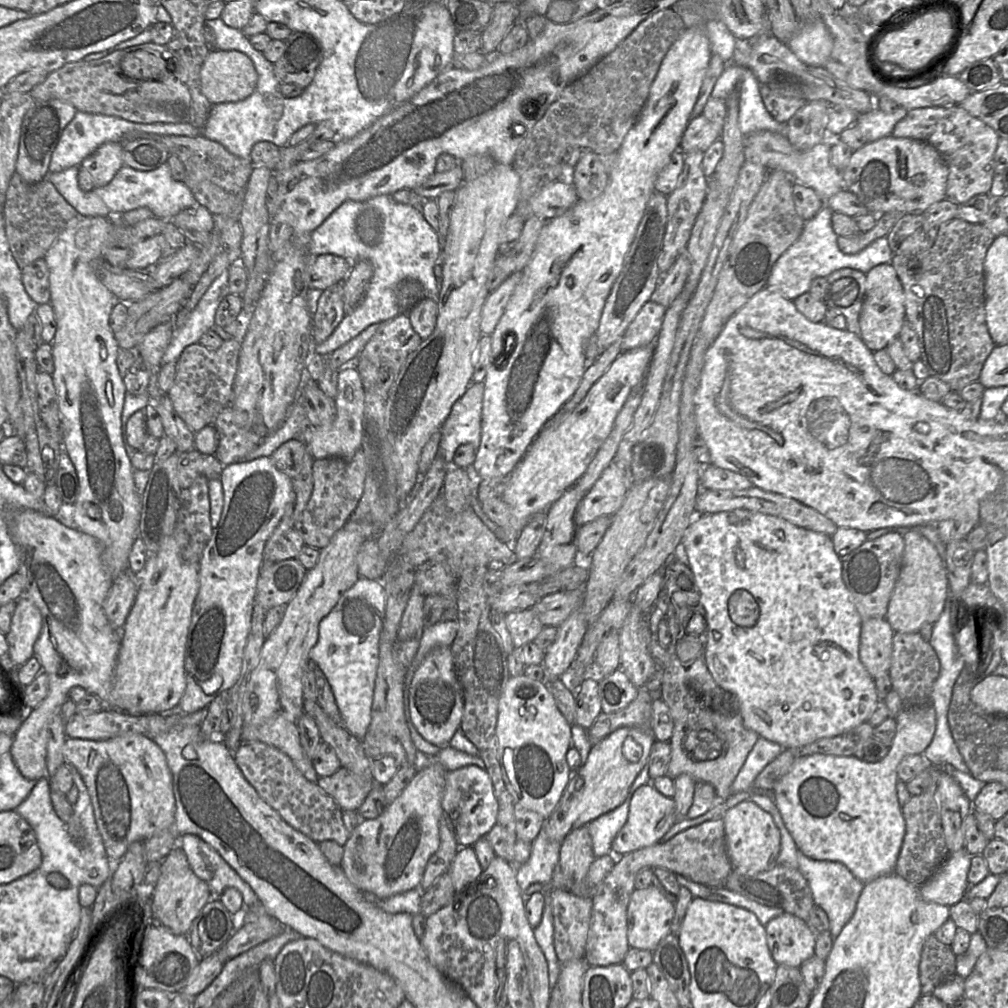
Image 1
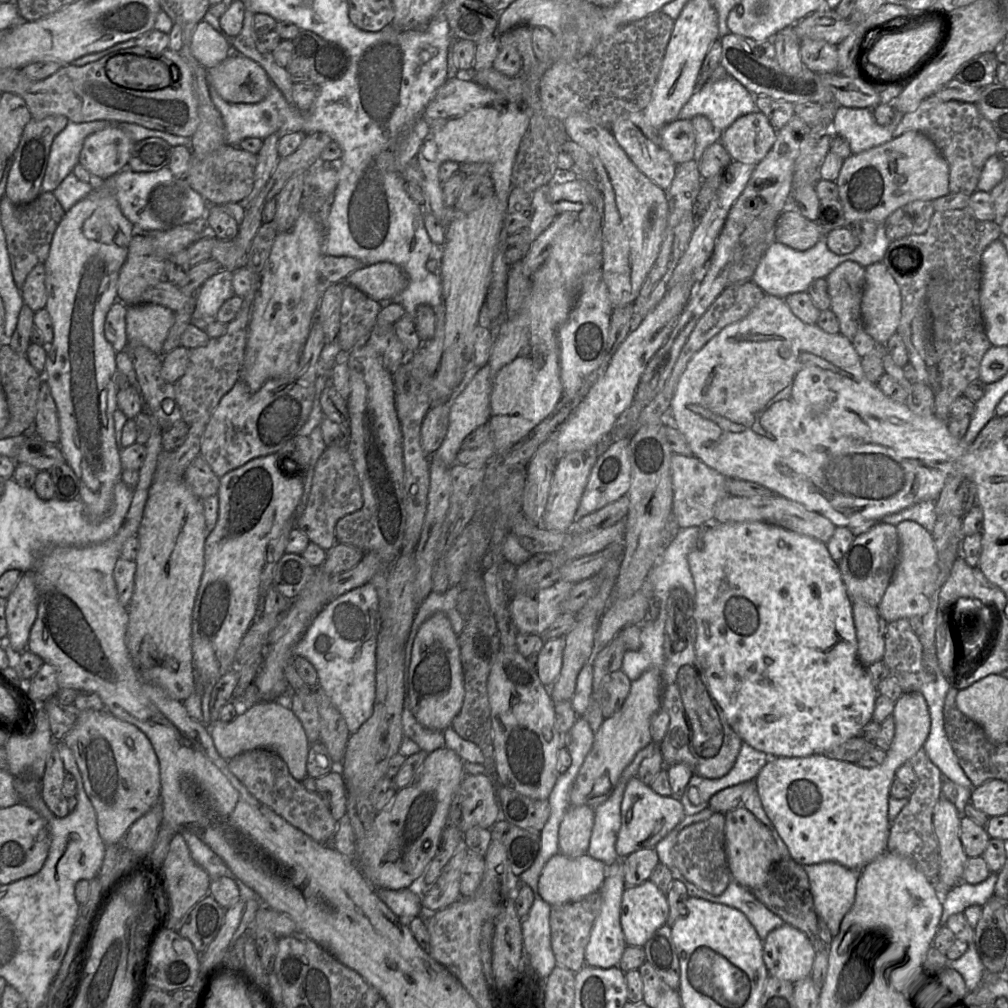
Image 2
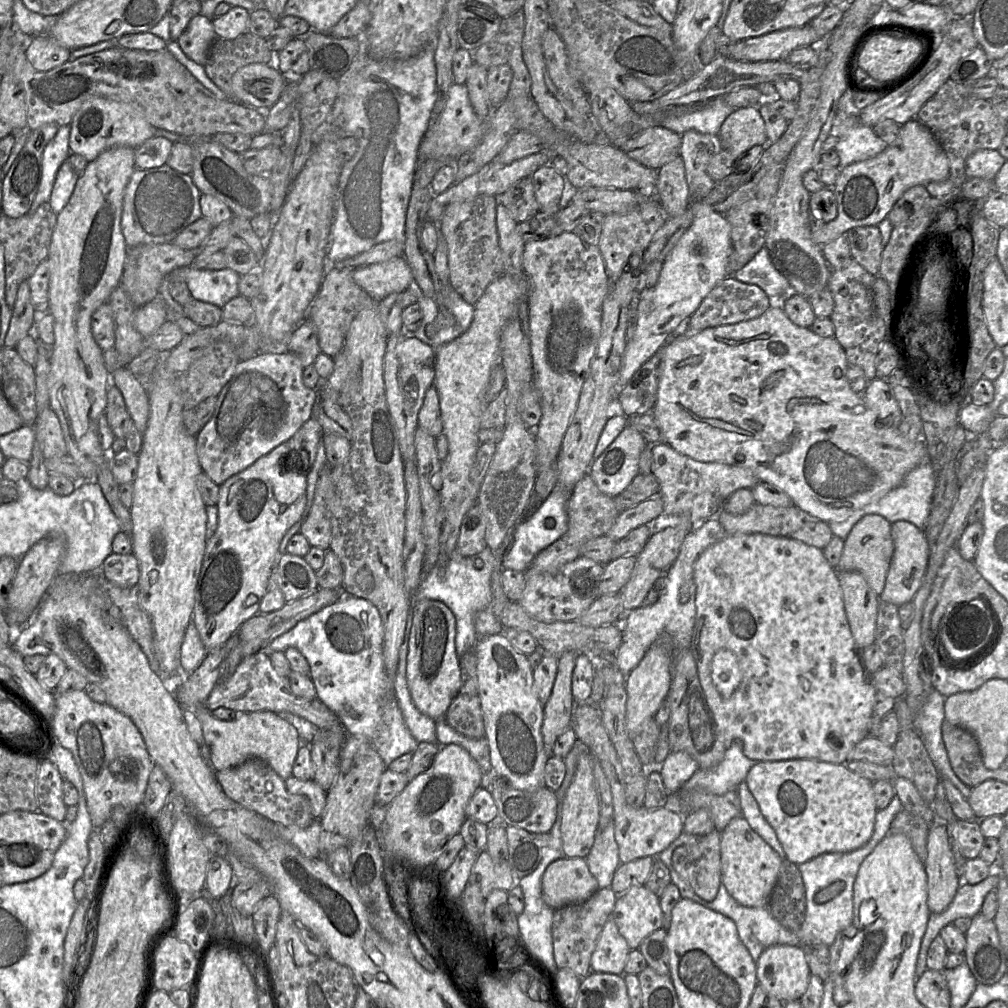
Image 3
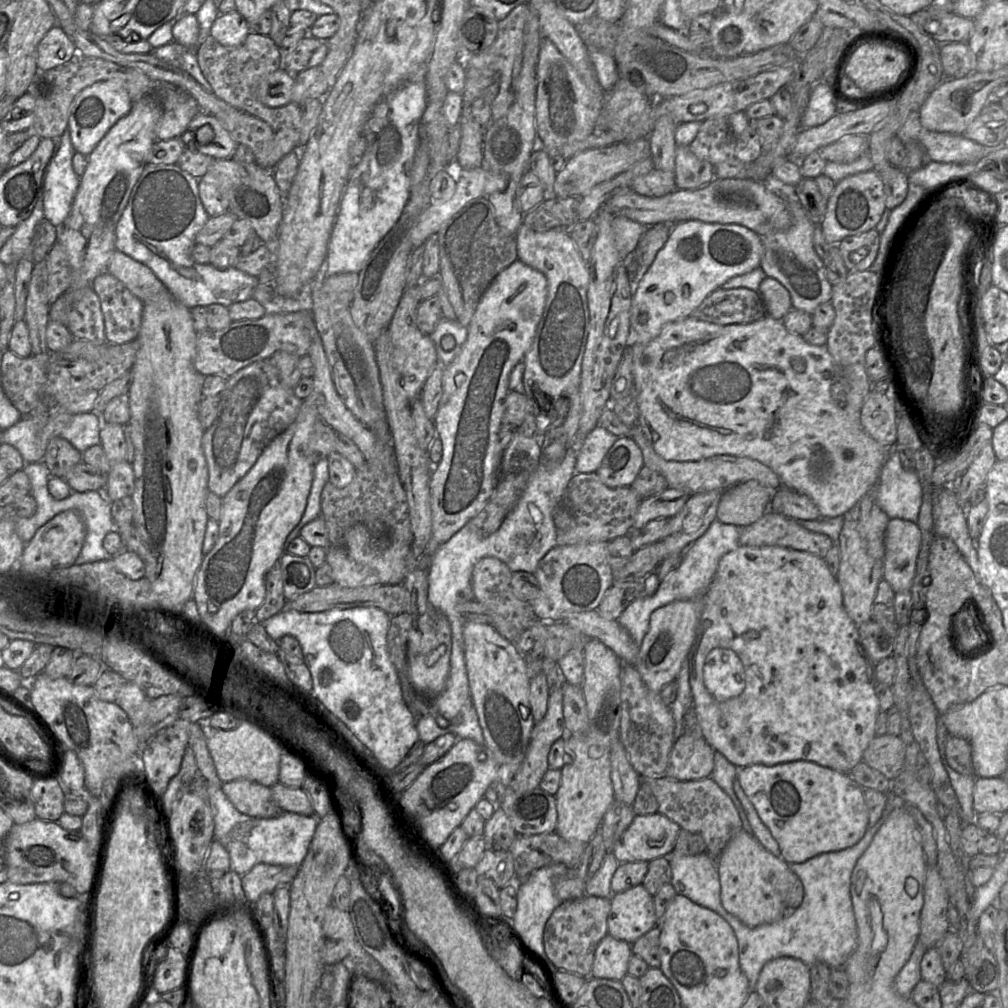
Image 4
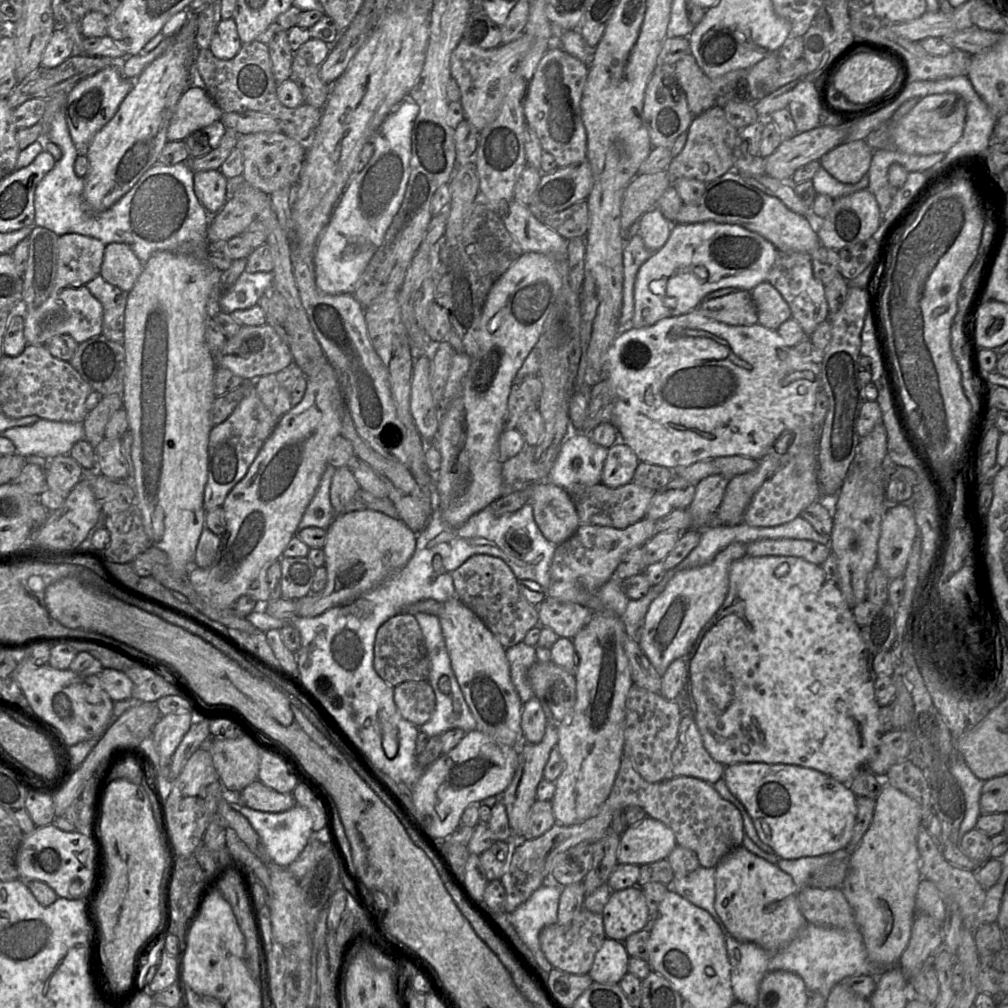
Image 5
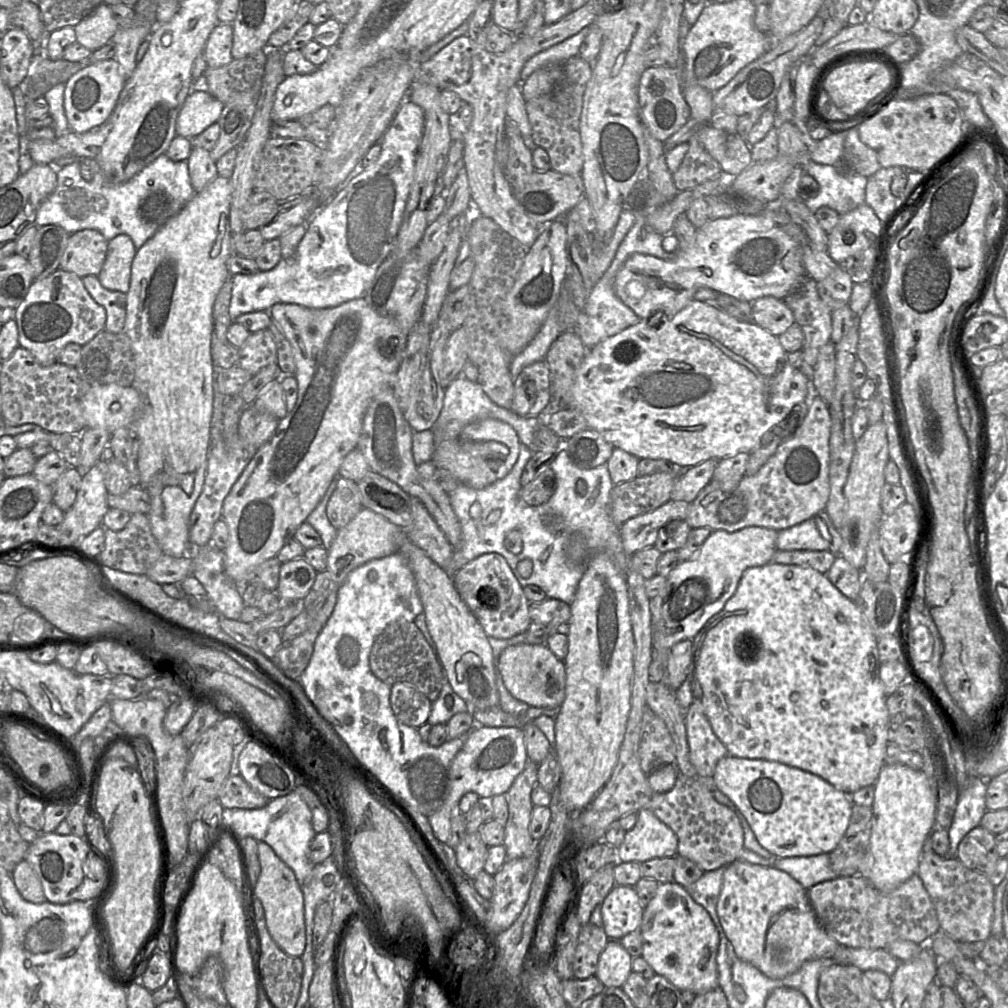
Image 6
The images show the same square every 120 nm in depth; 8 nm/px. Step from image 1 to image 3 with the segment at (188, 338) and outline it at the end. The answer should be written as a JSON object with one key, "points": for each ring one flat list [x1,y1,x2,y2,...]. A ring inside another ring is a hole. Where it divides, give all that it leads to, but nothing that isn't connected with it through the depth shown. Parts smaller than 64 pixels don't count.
{"points":[[193,265,175,269,170,276,186,273,184,280,191,296,222,308,232,298,239,295,240,275,230,268,222,270,198,269]]}

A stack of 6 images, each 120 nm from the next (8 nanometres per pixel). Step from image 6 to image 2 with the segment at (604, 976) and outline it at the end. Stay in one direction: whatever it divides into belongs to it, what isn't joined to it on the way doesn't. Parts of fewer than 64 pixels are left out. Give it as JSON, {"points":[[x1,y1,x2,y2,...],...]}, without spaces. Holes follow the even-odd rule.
{"points":[[618,859,607,868,606,878,600,888,601,908,592,927,589,942,585,949,586,965,600,968,618,966,627,947,620,922,621,901,626,889,624,883,623,860]]}

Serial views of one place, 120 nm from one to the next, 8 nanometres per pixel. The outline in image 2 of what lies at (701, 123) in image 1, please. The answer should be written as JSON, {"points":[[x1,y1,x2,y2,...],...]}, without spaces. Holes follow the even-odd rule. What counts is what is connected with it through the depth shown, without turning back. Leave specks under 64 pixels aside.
{"points":[[676,119,662,127,657,136,661,146,670,153,677,165,693,158,695,131,691,120]]}

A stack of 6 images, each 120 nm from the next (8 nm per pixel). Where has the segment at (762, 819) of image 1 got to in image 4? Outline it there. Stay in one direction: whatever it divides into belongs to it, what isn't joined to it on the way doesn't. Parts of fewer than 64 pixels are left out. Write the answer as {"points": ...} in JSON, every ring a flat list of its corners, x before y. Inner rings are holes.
{"points":[[744,829,728,842,717,860,724,909,749,927,773,923,785,915,784,899,796,881,796,874,781,857,769,852]]}

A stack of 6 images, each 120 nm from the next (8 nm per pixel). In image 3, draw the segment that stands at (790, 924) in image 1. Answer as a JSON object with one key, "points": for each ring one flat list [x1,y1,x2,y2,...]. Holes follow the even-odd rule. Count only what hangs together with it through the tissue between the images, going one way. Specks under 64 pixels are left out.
{"points":[[774,945,765,949,756,962,756,978,782,1002,799,1000,811,976,802,946]]}

